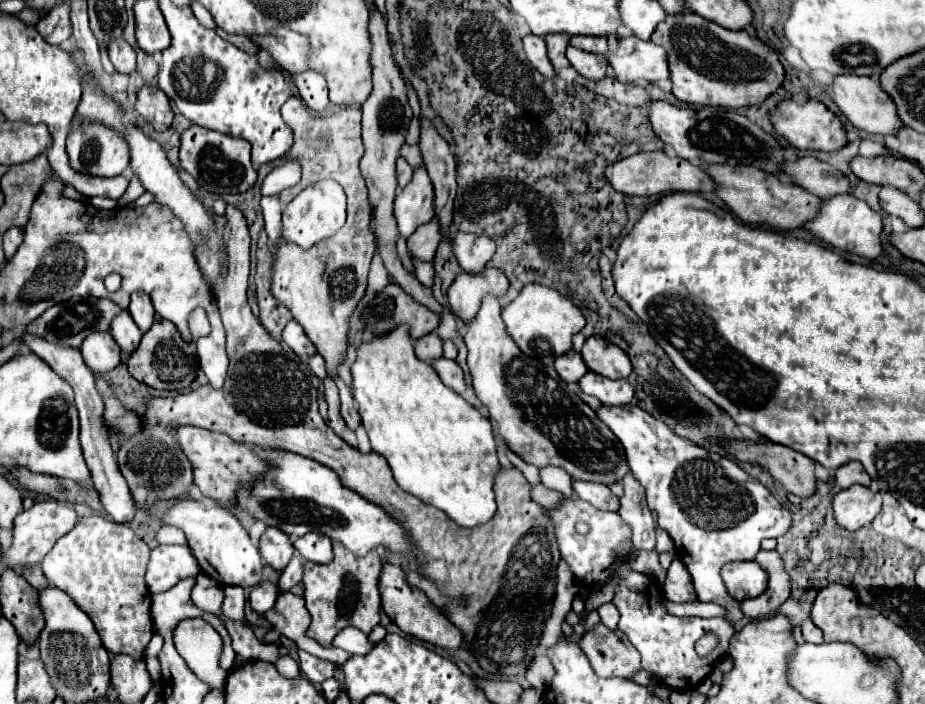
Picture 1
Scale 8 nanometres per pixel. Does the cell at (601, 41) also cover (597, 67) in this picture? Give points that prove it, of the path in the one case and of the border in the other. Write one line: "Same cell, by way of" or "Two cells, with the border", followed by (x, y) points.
Two cells, with the border (568, 45), (574, 46), (575, 48), (579, 48), (579, 50), (585, 50), (585, 52), (592, 52), (593, 54), (605, 55)

